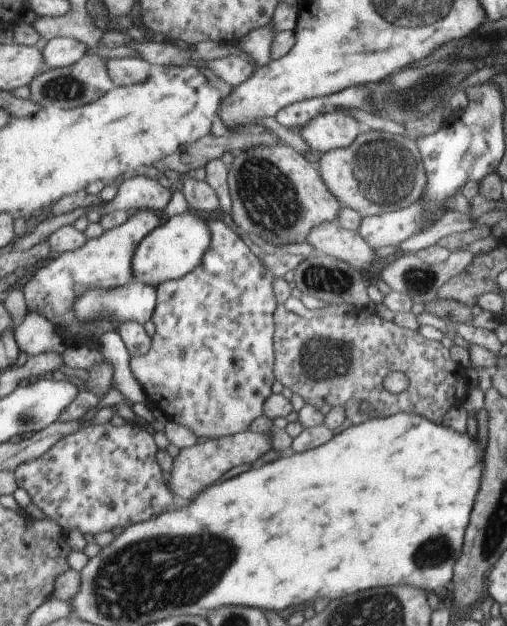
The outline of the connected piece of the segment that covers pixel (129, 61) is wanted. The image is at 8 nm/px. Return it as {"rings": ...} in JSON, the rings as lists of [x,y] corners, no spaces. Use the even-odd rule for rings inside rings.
{"rings":[[[124,57],[122,59],[106,58],[106,71],[113,80],[114,86],[136,85],[146,81],[151,66],[138,57]]]}

